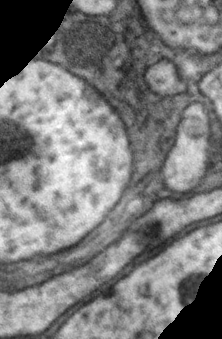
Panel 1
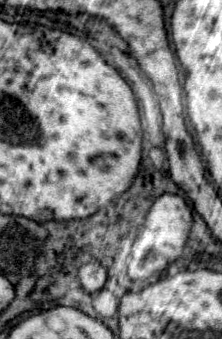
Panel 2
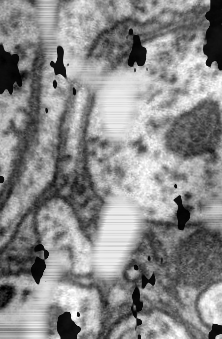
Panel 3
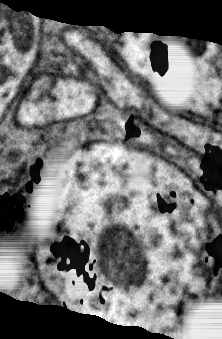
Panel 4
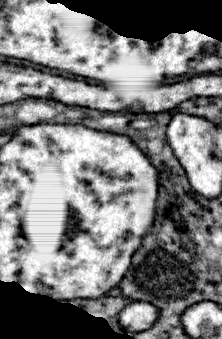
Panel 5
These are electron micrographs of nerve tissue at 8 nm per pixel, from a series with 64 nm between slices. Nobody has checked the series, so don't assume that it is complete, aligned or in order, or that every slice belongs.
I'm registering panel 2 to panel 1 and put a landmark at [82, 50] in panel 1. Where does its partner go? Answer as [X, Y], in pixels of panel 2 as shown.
[13, 240]

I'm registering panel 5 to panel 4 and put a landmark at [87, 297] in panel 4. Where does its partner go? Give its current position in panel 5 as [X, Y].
[48, 279]

